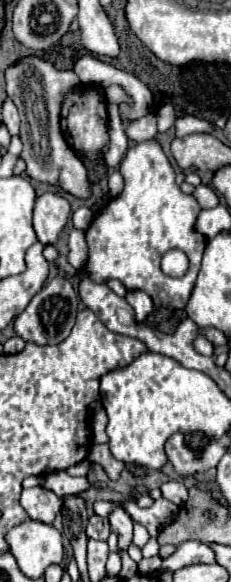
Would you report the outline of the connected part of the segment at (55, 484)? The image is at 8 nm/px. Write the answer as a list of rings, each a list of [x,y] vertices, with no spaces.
[[[57,470],[57,472],[51,472],[51,474],[45,478],[45,484],[43,484],[43,486],[63,498],[63,496],[81,494],[81,492],[89,490],[89,488],[91,488],[91,482],[89,482],[87,478],[69,476],[65,470]]]

